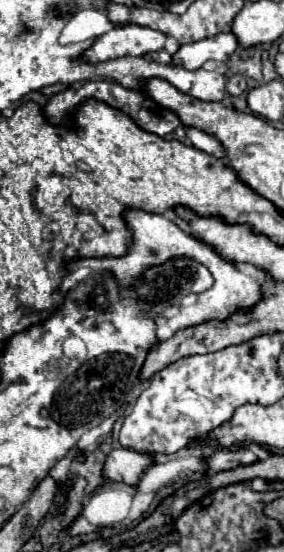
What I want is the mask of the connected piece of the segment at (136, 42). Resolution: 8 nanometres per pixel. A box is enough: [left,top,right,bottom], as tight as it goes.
[85,25,165,63]

